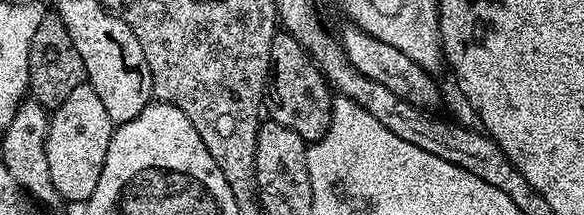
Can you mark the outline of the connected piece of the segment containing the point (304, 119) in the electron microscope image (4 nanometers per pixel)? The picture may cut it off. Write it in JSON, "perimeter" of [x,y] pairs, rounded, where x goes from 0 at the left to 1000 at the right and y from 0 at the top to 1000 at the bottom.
{"perimeter":[[[490,149],[473,153],[464,209],[464,335],[461,395],[454,423],[454,512],[462,563],[488,595],[502,595],[509,633],[534,670],[546,660],[560,623],[567,577],[567,484],[570,423],[553,367],[553,344],[539,312],[539,284]]]}

